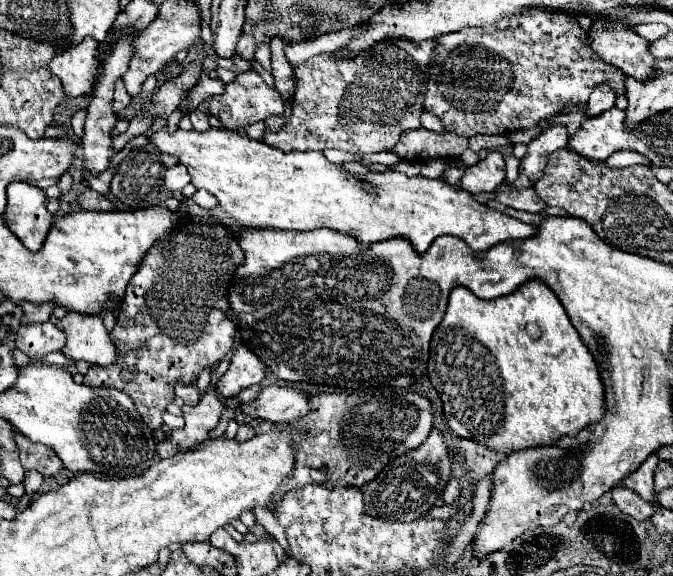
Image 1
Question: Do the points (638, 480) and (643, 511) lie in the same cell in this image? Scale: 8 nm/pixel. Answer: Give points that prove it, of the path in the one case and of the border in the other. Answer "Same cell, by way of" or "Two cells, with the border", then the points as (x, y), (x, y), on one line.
Two cells, with the border (620, 484), (623, 487), (626, 487), (627, 489), (632, 489), (639, 497), (641, 497), (641, 499), (648, 501), (651, 505), (654, 505), (655, 507)

